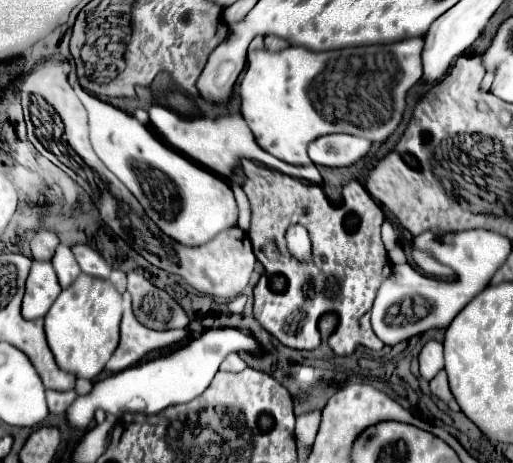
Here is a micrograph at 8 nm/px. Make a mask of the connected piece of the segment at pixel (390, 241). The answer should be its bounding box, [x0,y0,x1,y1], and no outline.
[381,221,399,251]

